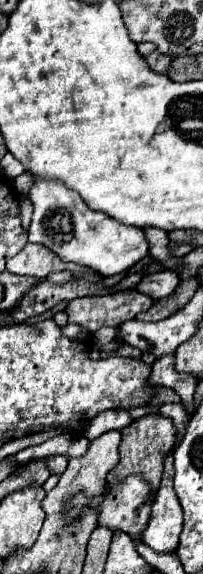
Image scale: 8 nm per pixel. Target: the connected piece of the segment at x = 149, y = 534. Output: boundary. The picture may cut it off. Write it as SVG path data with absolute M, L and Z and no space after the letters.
M170 452L164 458L164 474L152 506L152 518L144 534L144 544L148 544L156 552L174 552L178 546L182 524L184 514L174 492L174 456Z

